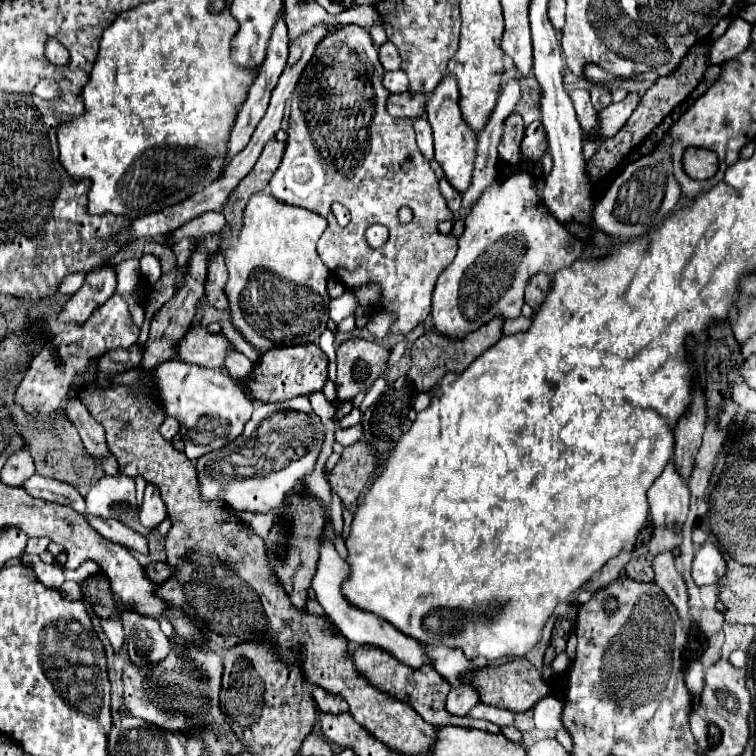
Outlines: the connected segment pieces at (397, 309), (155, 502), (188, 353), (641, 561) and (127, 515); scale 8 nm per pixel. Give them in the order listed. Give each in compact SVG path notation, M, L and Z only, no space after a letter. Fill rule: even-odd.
M356 24L338 28L332 32L332 36L326 36L318 44L310 66L312 68L304 70L298 86L292 92L286 152L280 168L268 184L268 192L272 198L288 206L306 208L328 220L328 228L324 230L316 248L326 268L336 274L350 290L376 284L380 288L376 312L394 316L390 334L408 334L430 316L430 300L436 278L456 256L456 238L442 236L436 228L438 222L452 220L454 214L442 200L442 194L438 192L438 180L416 146L412 120L394 118L386 110L390 92L386 92L382 84L384 68L378 60L378 48L370 40L368 32ZM332 202L340 202L350 210L352 220L348 226L342 228L336 224L336 218L330 212ZM402 206L410 208L414 214L410 224L402 224L398 220L398 210ZM374 222L384 224L390 230L386 244L376 250L364 240L364 230Z
M148 484L144 492L144 504L140 508L140 522L146 528L154 530L164 518L166 518L166 504L162 502L158 488L154 488L154 484Z
M192 326L182 340L178 340L176 358L202 368L224 368L226 350L232 344L222 334L210 334L202 326Z
M644 556L630 560L626 566L626 574L638 582L652 582L654 580L654 570Z
M126 474L102 476L86 496L86 508L94 516L116 518L122 524L138 516L138 500L134 480Z

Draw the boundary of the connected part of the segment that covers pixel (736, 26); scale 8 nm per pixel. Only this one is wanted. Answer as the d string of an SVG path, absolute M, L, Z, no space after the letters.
M734 18L728 30L714 42L710 50L710 64L724 64L726 60L732 60L740 52L744 52L750 46L750 36L752 24L742 18Z

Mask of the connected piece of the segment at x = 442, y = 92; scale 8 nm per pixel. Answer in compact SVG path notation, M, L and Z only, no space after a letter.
M452 74L434 88L434 92L428 98L426 104L426 118L434 130L434 160L442 166L446 180L462 194L468 190L470 180L472 180L472 170L474 170L474 160L476 160L476 146L478 146L478 136L476 132L464 122L462 112L460 112L460 94L458 94L458 82Z

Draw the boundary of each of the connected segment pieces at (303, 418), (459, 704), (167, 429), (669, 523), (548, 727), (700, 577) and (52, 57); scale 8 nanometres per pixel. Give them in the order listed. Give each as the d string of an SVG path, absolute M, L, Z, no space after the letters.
M308 396L286 400L282 404L258 406L252 418L246 422L244 432L224 448L208 452L196 460L198 494L204 502L222 500L236 512L270 512L282 504L282 498L298 486L298 482L314 470L320 446L324 440L324 428L320 418L312 412Z
M458 686L452 688L446 698L446 712L450 712L452 716L466 716L466 712L478 702L478 694L472 686Z
M166 418L166 420L162 422L162 426L160 426L160 436L162 436L164 440L172 440L172 438L176 436L176 432L178 432L178 420Z
M670 458L664 472L654 480L648 490L652 522L656 526L666 526L680 532L680 526L688 514L688 500L688 486L684 484L682 476L674 466L674 460Z
M552 694L540 698L536 702L536 708L534 708L536 728L540 728L544 732L556 732L556 730L560 730L562 728L560 712L562 712L562 702L558 698L554 698Z
M708 540L704 542L696 554L694 554L694 562L692 562L692 578L698 586L702 584L716 584L720 576L724 576L726 572L726 564L722 558L722 552Z
M50 38L46 42L46 58L54 66L64 66L70 60L70 54L68 54L68 50L56 38Z

